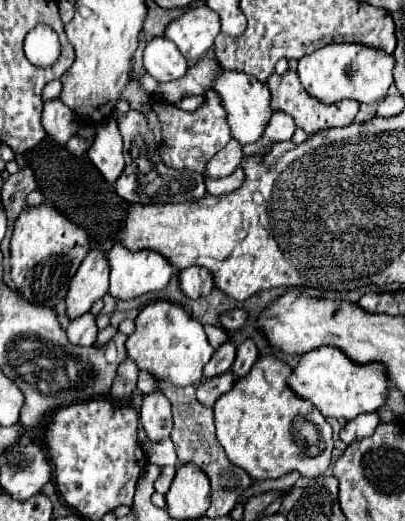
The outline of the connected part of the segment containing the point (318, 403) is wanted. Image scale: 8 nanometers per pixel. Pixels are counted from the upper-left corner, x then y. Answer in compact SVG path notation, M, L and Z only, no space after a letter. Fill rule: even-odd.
M319 347L305 353L287 379L297 397L311 401L325 417L355 419L359 413L371 413L383 405L389 379L381 365L357 365L335 347Z

